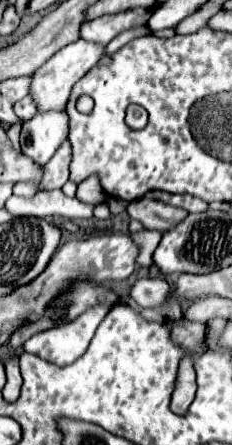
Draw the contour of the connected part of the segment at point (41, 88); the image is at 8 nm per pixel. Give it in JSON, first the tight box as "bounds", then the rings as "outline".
{"bounds":[31,39,105,111],"outline":[[[79,39],[75,43],[69,43],[67,47],[63,47],[61,51],[57,51],[45,65],[41,65],[35,75],[33,75],[33,83],[31,83],[31,95],[37,101],[37,109],[39,111],[63,111],[69,99],[69,93],[73,89],[73,85],[93,67],[99,63],[99,59],[103,57],[105,47],[101,47],[99,43],[89,43],[85,39]]]}

